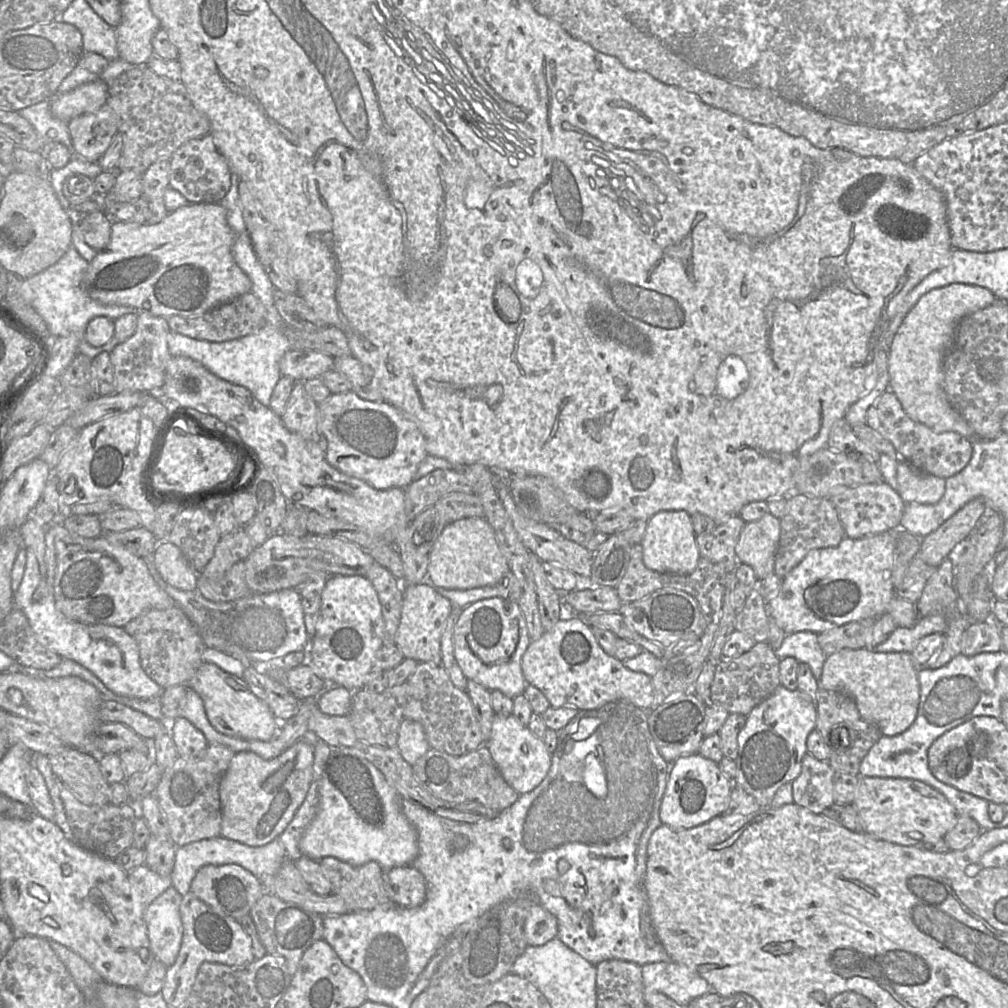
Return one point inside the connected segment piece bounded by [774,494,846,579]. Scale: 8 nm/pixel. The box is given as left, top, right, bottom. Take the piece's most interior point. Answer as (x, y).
(809, 523)

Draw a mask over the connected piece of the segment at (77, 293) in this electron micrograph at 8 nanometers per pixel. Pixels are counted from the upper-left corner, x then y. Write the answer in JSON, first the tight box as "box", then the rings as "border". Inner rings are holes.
{"box":[21,246,139,360],"border":[[[71,246],[56,264],[30,278],[22,279],[21,294],[44,319],[52,335],[56,337],[77,335],[79,337],[79,352],[92,360],[102,352],[112,352],[120,343],[117,343],[113,336],[104,346],[91,346],[85,339],[88,323],[96,317],[108,317],[115,320],[128,313],[138,315],[139,310],[128,306],[103,304],[91,298],[84,289],[84,275],[89,264]]]}

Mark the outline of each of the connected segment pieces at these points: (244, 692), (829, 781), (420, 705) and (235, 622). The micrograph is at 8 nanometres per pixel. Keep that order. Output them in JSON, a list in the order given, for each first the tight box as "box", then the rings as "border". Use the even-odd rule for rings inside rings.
[{"box":[186,661,281,741],"border":[[[203,661],[186,685],[201,697],[207,718],[218,732],[261,741],[268,741],[276,736],[281,722],[275,718],[269,706],[251,691],[243,677],[229,674],[216,665]]]},{"box":[791,754,834,814],"border":[[[806,754],[799,776],[791,782],[793,804],[821,814],[834,805],[834,776],[828,761]]]},{"box":[404,662,484,756],"border":[[[420,662],[407,681],[404,718],[419,722],[430,748],[460,756],[484,745],[475,707],[466,691],[457,688],[445,669],[433,663]]]},{"box":[144,557,309,667],"border":[[[151,557],[144,558],[148,570],[161,587],[187,615],[199,631],[207,648],[220,650],[240,661],[246,667],[266,664],[291,652],[308,648],[309,636],[298,591],[284,589],[268,594],[252,595],[232,602],[212,602],[195,589],[184,591],[169,585],[159,574]]]}]

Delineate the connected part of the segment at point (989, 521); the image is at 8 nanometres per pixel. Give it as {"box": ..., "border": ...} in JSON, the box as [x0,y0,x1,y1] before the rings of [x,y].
{"box":[949,506,1004,595],"border":[[[985,506],[985,512],[979,520],[972,535],[966,541],[959,542],[949,554],[953,563],[955,583],[959,592],[963,595],[972,579],[983,572],[985,566],[992,559],[999,547],[1004,531],[1004,518],[1001,513]]]}

